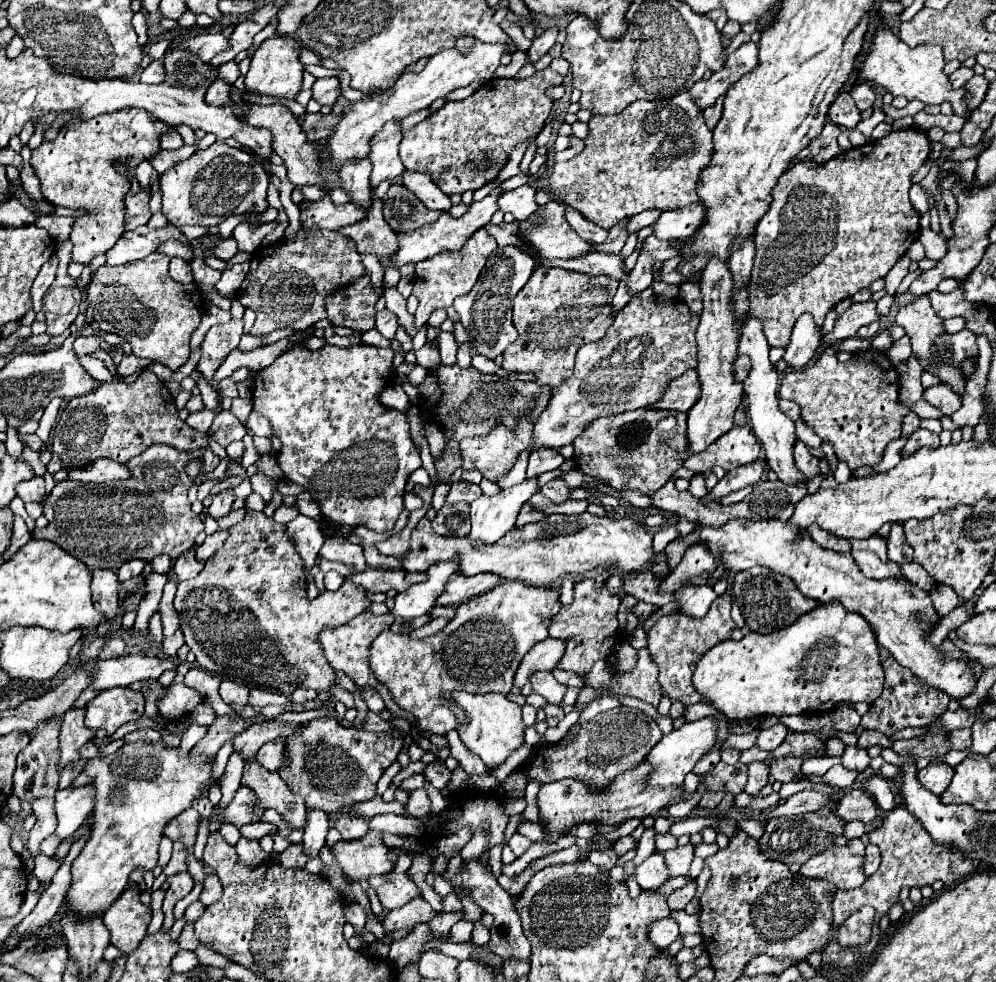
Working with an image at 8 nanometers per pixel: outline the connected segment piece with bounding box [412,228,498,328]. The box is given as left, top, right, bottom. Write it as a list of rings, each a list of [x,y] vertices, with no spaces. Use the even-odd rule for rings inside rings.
[[[480,228],[480,232],[476,232],[476,236],[472,236],[472,240],[468,240],[468,244],[464,244],[464,248],[460,252],[440,252],[440,254],[416,264],[416,274],[414,274],[416,282],[414,282],[414,290],[412,290],[412,294],[420,300],[420,306],[414,314],[416,328],[424,326],[434,310],[450,308],[454,298],[464,296],[472,290],[490,252],[496,250],[496,246],[498,246],[496,240],[484,228]]]

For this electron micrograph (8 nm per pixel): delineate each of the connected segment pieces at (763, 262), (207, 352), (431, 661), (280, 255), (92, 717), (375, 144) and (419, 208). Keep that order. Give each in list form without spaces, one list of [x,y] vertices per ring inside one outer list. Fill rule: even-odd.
[[[908,128],[908,130],[898,130],[898,132],[890,132],[888,136],[884,136],[882,140],[878,140],[876,144],[866,144],[864,148],[858,150],[860,158],[850,158],[844,156],[844,152],[840,156],[836,156],[836,160],[832,160],[832,164],[828,164],[828,168],[822,168],[820,172],[816,172],[816,168],[808,168],[808,164],[796,164],[796,168],[790,168],[788,172],[784,172],[784,176],[780,176],[776,188],[772,190],[772,204],[768,208],[768,212],[762,216],[762,220],[756,226],[756,260],[754,260],[754,268],[752,268],[752,276],[748,282],[748,292],[750,292],[750,312],[748,316],[756,316],[762,320],[764,324],[764,336],[768,340],[768,344],[772,348],[780,346],[786,348],[790,342],[790,332],[794,328],[794,322],[804,314],[810,312],[816,320],[816,326],[822,326],[824,316],[828,314],[828,310],[832,310],[840,300],[854,296],[858,290],[862,288],[870,288],[870,284],[878,278],[884,278],[890,268],[898,262],[900,256],[906,254],[906,250],[910,248],[912,242],[918,240],[918,230],[920,230],[920,214],[912,208],[910,198],[908,198],[908,190],[910,190],[910,178],[912,174],[926,162],[930,154],[930,140],[924,132]]]
[[[232,318],[232,322],[228,322],[228,324],[212,326],[208,330],[206,338],[204,338],[202,358],[198,362],[198,372],[210,382],[210,386],[216,392],[220,392],[220,386],[214,380],[214,374],[220,368],[220,364],[226,360],[226,356],[234,348],[238,348],[238,342],[240,342],[240,336],[242,336],[242,328],[244,328],[244,322]]]
[[[506,580],[460,604],[456,616],[438,636],[414,640],[408,634],[384,630],[370,648],[370,664],[376,678],[396,696],[400,708],[416,716],[420,728],[446,734],[456,730],[456,716],[452,704],[440,700],[440,696],[452,690],[508,694],[524,654],[536,642],[548,638],[548,626],[558,612],[558,590]]]
[[[298,230],[294,238],[282,238],[270,246],[260,246],[252,254],[250,272],[238,290],[238,302],[256,312],[256,322],[252,326],[254,336],[264,336],[278,328],[306,330],[326,318],[326,296],[354,282],[364,272],[356,244],[340,232],[310,230],[306,234]]]
[[[112,688],[102,690],[86,706],[86,724],[88,728],[102,728],[112,736],[120,726],[138,720],[144,714],[144,696],[132,692],[130,688]]]
[[[386,122],[384,128],[376,134],[376,140],[372,140],[372,176],[370,184],[378,186],[382,180],[396,180],[404,174],[404,166],[398,156],[398,144],[402,140],[402,128],[400,122]]]
[[[394,182],[386,196],[382,198],[384,202],[384,220],[396,220],[396,228],[402,232],[406,230],[416,230],[424,224],[430,224],[432,220],[438,220],[442,212],[432,212],[424,208],[424,204],[402,184]]]

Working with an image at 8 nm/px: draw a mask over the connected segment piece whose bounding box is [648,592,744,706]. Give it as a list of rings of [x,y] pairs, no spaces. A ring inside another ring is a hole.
[[[726,592],[712,602],[704,618],[692,618],[686,614],[666,614],[660,616],[656,624],[648,630],[648,652],[658,666],[658,682],[662,686],[662,694],[668,696],[672,702],[678,700],[684,706],[704,702],[704,696],[700,696],[692,686],[692,674],[698,660],[718,642],[740,640],[744,636],[742,630],[730,618],[730,608],[732,608],[732,596],[730,592]]]

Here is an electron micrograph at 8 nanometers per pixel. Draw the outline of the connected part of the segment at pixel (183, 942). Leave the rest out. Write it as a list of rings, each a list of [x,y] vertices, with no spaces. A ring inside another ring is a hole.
[[[188,922],[180,934],[180,948],[184,950],[196,950],[200,946],[200,940],[194,936],[194,924]]]

